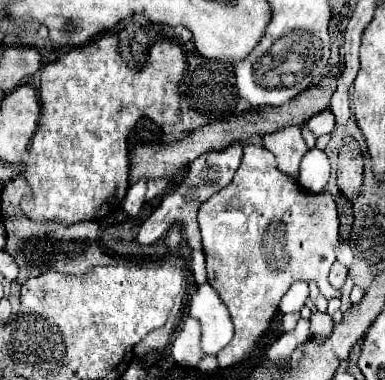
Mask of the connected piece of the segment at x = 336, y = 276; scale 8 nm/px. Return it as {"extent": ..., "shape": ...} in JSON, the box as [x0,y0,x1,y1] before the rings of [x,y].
{"extent":[330,263,348,289],"shape":[[[334,263],[332,265],[332,269],[330,269],[330,285],[334,287],[334,289],[340,289],[342,285],[344,285],[344,281],[346,281],[346,275],[348,275],[348,271],[346,271],[346,267],[342,265],[342,263]]]}

